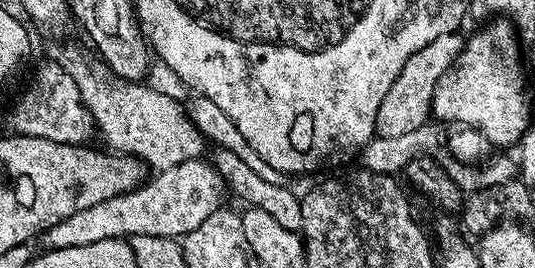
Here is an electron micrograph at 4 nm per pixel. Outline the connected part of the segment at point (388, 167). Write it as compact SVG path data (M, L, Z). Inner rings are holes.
M428 121L420 129L412 129L411 132L404 133L403 136L386 138L375 136L360 152L361 166L370 172L378 172L381 175L394 175L401 172L410 159L420 154L426 154L433 157L441 165L442 169L446 171L446 175L466 195L482 191L488 187L507 186L519 176L517 160L512 157L505 159L502 156L505 154L502 153L494 153L498 155L492 156L488 161L484 159L473 164L462 162L448 150L445 132L442 133L441 129L433 123L435 122Z

